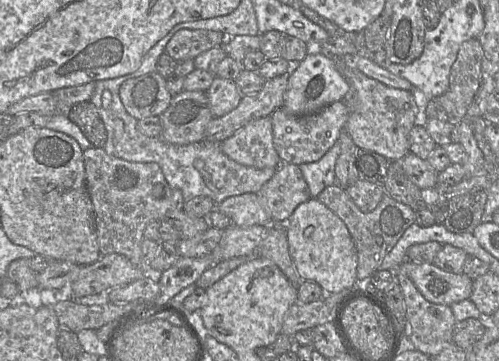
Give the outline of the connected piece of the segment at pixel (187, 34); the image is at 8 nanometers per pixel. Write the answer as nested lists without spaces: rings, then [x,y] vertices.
[[[181,30],[167,43],[165,53],[176,62],[194,60],[198,55],[221,46],[226,37],[221,32],[209,30]]]

